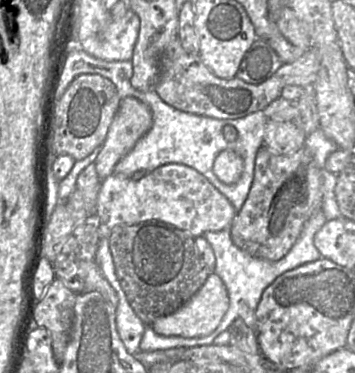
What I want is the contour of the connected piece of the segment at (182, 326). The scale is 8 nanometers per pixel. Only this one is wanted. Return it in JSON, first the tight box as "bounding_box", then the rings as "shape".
{"bounding_box":[151,273,229,338],"shape":[[[214,273],[209,274],[202,287],[175,312],[158,317],[151,327],[161,336],[199,338],[211,334],[220,324],[229,308],[229,297],[222,280]]]}

